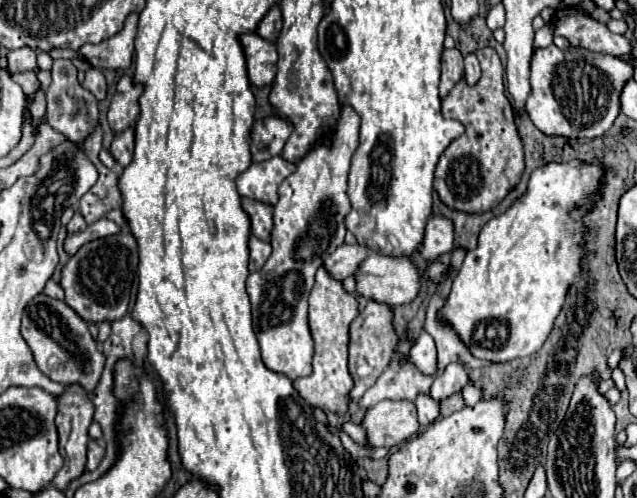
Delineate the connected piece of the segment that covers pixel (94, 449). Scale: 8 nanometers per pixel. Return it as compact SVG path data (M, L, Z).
M91 439L89 441L89 453L87 453L87 469L89 471L95 471L97 465L101 463L103 455L105 455L105 449L95 439Z

